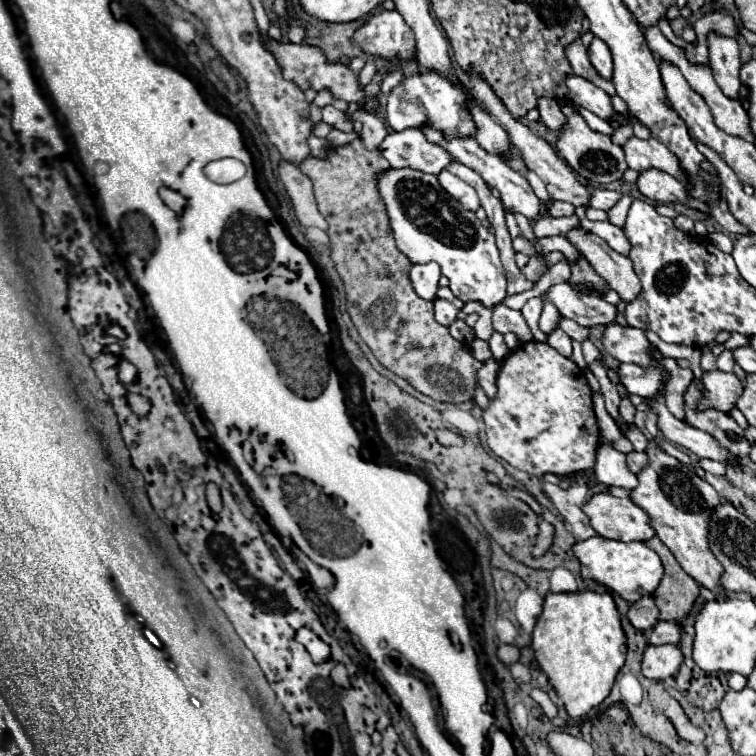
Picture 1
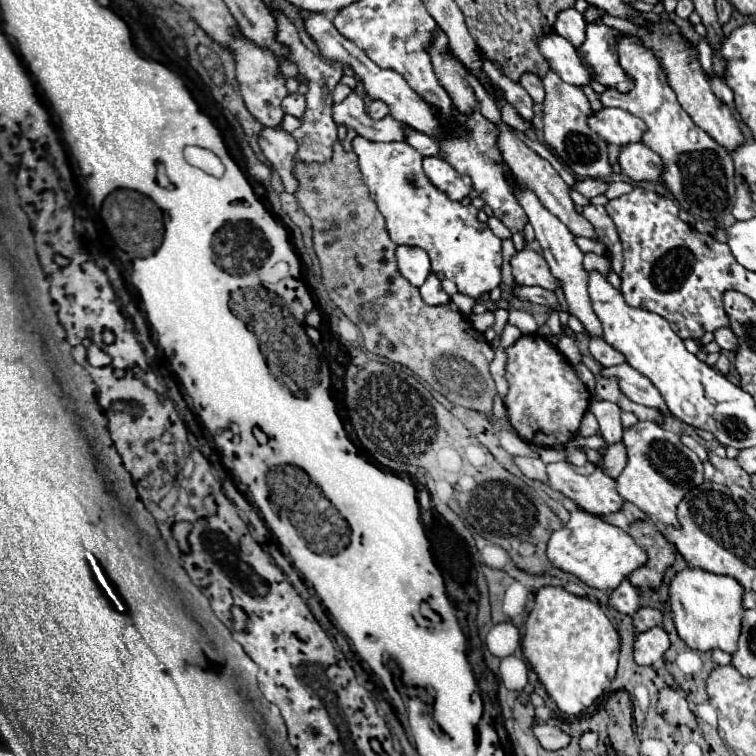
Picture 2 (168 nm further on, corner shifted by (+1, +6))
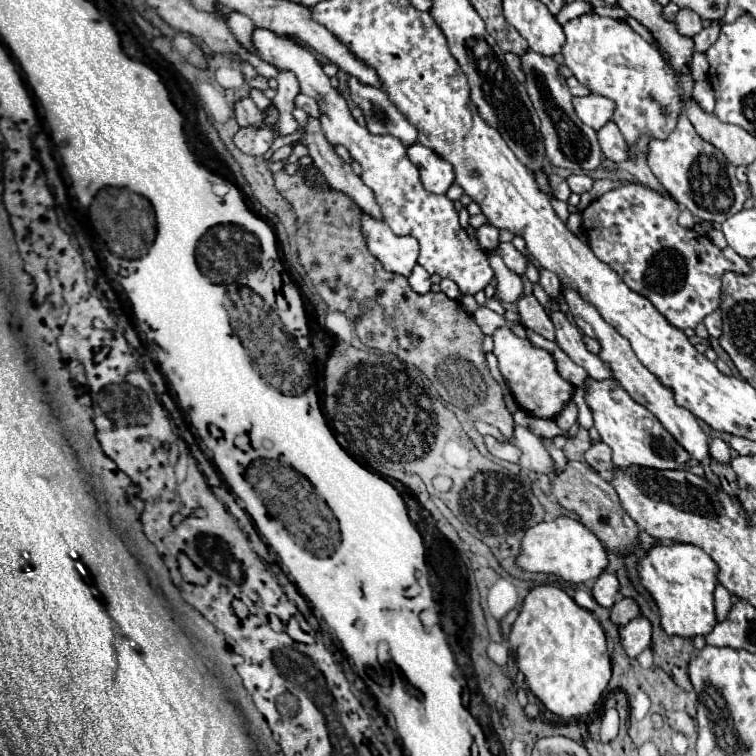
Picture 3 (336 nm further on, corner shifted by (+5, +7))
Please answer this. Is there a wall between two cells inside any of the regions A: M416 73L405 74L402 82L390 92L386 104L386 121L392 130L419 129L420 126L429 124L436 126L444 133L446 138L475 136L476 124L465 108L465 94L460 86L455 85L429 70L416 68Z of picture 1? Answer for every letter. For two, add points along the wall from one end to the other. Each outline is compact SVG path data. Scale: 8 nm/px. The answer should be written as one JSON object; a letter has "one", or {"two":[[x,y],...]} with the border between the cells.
{"A":"one"}

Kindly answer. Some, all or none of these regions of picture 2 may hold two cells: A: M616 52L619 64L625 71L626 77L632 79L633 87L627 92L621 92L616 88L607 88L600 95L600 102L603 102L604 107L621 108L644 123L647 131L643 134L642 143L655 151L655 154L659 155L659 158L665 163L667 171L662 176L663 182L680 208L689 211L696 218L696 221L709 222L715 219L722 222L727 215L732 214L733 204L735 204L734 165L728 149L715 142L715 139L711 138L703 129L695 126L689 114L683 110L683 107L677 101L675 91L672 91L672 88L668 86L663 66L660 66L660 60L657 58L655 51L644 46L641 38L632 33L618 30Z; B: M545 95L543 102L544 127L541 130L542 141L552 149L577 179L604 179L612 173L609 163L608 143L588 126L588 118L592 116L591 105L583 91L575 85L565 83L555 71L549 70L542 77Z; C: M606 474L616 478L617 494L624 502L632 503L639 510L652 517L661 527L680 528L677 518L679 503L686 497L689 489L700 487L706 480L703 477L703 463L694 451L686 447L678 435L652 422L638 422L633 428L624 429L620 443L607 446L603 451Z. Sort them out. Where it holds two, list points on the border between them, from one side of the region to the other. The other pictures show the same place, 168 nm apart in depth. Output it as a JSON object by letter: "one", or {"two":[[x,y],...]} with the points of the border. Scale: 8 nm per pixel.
{"A":"one","B":"one","C":{"two":[[622,441],[626,448],[626,465],[616,477]]}}

